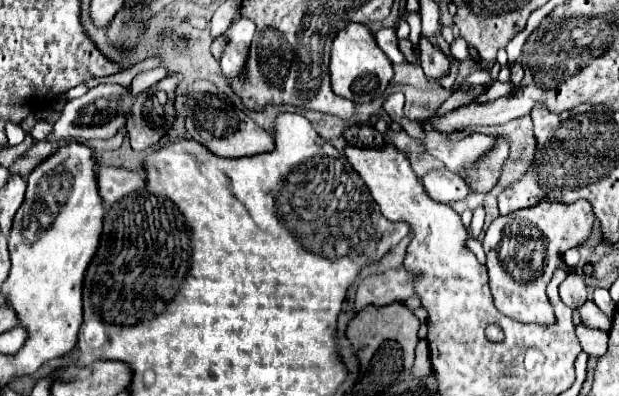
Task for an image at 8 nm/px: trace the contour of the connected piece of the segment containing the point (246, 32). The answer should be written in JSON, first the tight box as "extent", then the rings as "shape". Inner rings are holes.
{"extent":[220,17,256,79],"shape":[[[240,17],[224,33],[226,35],[226,49],[220,59],[220,69],[226,79],[238,75],[242,71],[242,65],[246,65],[246,57],[248,57],[248,49],[250,49],[250,41],[254,37],[254,31],[256,31],[254,21]]]}

